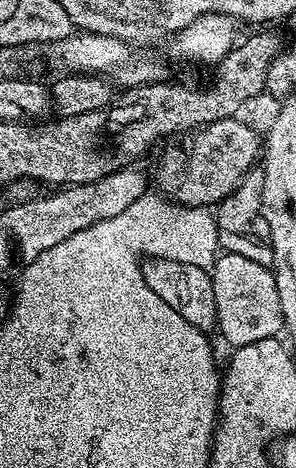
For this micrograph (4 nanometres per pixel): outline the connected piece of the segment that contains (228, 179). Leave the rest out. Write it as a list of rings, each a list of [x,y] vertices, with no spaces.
[[[240,117],[215,120],[215,124],[180,135],[157,158],[157,171],[151,174],[152,181],[168,201],[179,206],[216,207],[250,170],[258,165],[263,154],[263,138],[256,134]]]

